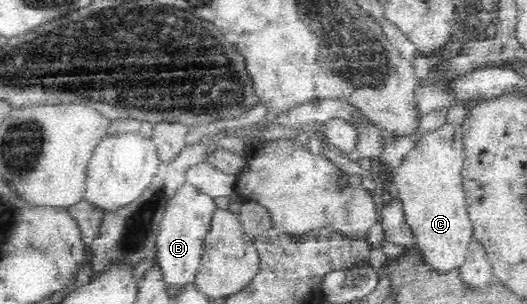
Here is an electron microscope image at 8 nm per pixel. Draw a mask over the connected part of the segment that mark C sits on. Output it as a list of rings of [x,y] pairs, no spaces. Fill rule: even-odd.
[[[445,118],[443,124],[427,130],[415,141],[394,176],[397,198],[402,202],[406,223],[415,233],[415,242],[419,243],[427,263],[441,271],[462,266],[472,235],[461,180],[464,150],[462,123]]]

